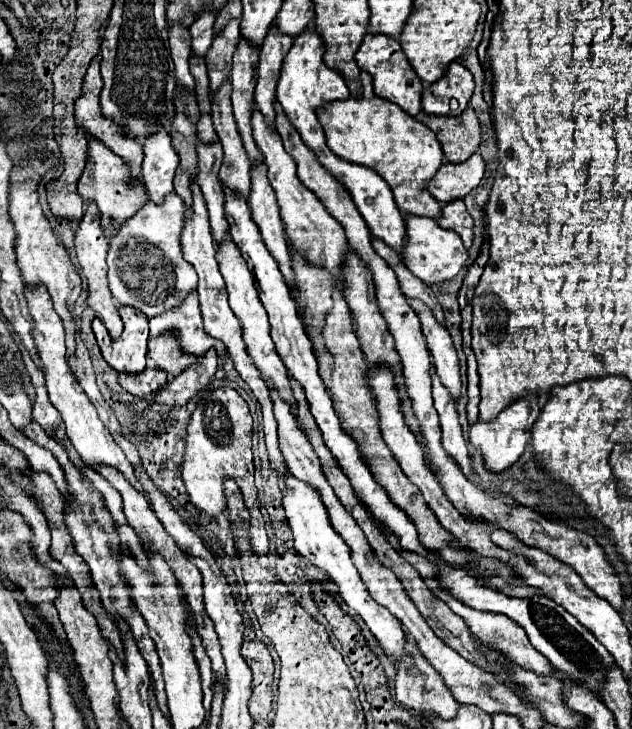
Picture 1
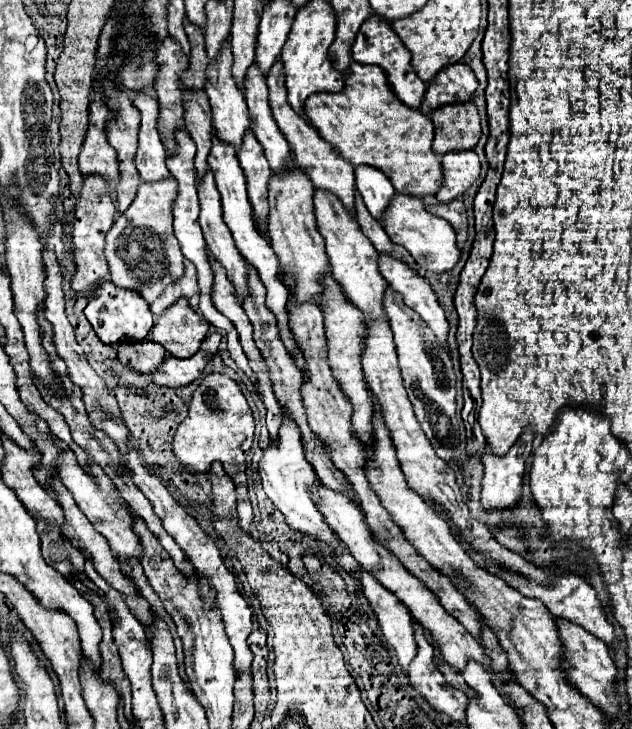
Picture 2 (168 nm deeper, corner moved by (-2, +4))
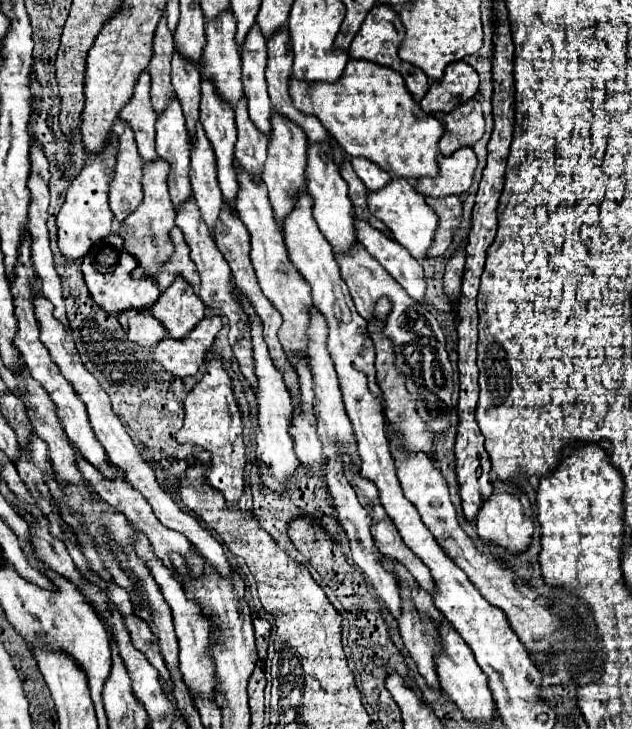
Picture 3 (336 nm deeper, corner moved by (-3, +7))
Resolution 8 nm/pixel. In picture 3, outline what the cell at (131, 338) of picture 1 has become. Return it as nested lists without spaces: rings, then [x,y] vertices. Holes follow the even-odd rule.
[[[115,235],[105,237],[105,241],[101,241],[101,245],[97,245],[97,249],[93,249],[93,253],[87,253],[85,255],[85,261],[81,265],[81,271],[85,275],[85,283],[89,287],[89,293],[91,293],[93,303],[99,305],[101,309],[105,309],[107,315],[119,315],[119,313],[129,311],[129,309],[149,311],[155,305],[155,301],[159,299],[159,289],[157,289],[157,285],[153,281],[135,281],[135,279],[129,277],[129,273],[133,269],[135,269],[133,257],[129,257],[129,253],[125,253],[123,243],[121,243],[121,237],[115,237]],[[103,247],[111,247],[111,249],[115,249],[119,253],[117,265],[113,267],[111,273],[99,273],[99,269],[97,269],[97,253]]]

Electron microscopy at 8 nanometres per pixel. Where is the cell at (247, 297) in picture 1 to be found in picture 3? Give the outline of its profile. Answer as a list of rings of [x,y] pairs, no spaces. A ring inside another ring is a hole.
[[[197,125],[197,145],[191,149],[189,179],[193,185],[193,199],[201,211],[203,221],[213,233],[221,207],[223,207],[223,197],[221,197],[219,183],[217,183],[215,153],[201,125]]]

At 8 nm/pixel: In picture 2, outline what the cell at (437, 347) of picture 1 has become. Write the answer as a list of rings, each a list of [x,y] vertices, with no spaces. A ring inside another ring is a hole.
[[[378,254],[378,270],[386,278],[386,282],[404,296],[404,302],[412,310],[416,310],[424,318],[424,322],[428,322],[428,326],[436,332],[440,344],[448,346],[446,344],[448,322],[428,280],[418,272],[414,272],[402,260],[396,260],[388,254]]]

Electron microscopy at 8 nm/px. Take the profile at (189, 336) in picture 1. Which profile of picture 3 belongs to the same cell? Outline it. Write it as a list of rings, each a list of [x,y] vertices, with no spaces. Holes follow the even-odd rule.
[[[173,227],[171,239],[175,243],[175,253],[173,253],[171,261],[167,261],[161,267],[161,273],[157,275],[157,287],[159,287],[159,291],[165,291],[175,281],[175,277],[183,277],[189,285],[193,285],[195,289],[199,289],[201,279],[199,279],[195,263],[189,257],[189,245],[185,243],[185,237],[183,237],[183,233],[181,233],[179,227]]]

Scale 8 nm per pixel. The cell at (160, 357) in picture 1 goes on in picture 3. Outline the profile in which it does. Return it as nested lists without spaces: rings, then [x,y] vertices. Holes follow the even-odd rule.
[[[177,277],[177,281],[173,281],[173,285],[161,293],[157,305],[151,309],[151,315],[161,321],[169,337],[181,341],[205,317],[205,305],[193,287],[185,279]]]

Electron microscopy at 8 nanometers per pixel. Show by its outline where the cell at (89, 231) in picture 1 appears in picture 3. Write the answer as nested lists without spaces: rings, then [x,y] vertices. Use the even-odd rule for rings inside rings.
[[[115,137],[111,139],[111,145],[107,145],[107,149],[95,157],[91,157],[89,165],[85,165],[81,169],[81,173],[75,177],[75,181],[71,183],[71,187],[67,189],[67,199],[57,215],[57,245],[61,255],[65,257],[65,261],[69,263],[79,263],[85,253],[89,253],[89,249],[103,241],[109,233],[111,233],[111,225],[113,225],[113,213],[109,209],[109,185],[111,179],[115,175]]]

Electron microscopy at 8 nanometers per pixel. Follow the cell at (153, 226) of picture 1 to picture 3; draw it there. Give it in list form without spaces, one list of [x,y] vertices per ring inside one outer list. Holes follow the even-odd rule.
[[[163,159],[143,165],[145,197],[143,197],[141,205],[121,223],[121,227],[117,231],[117,235],[123,239],[125,251],[137,259],[137,269],[131,273],[133,279],[157,279],[159,269],[173,255],[173,241],[169,237],[169,231],[175,227],[175,209],[171,205],[169,189],[167,189],[169,171],[171,171],[171,167]]]

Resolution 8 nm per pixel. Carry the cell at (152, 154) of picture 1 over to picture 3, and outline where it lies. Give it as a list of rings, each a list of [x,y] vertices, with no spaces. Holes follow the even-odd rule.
[[[141,73],[135,93],[131,101],[125,105],[125,109],[119,113],[119,119],[127,121],[135,133],[135,141],[139,147],[139,155],[143,161],[157,161],[159,155],[155,151],[155,121],[157,113],[151,107],[149,99],[149,89],[151,89],[151,79],[149,73]]]

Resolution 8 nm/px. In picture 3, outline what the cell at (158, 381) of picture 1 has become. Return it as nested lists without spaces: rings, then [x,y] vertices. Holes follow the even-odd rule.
[[[121,313],[117,319],[129,341],[141,347],[151,349],[165,337],[165,329],[161,329],[161,323],[151,313]]]

